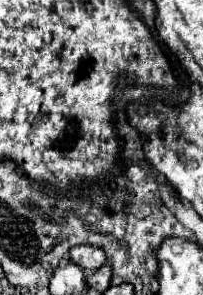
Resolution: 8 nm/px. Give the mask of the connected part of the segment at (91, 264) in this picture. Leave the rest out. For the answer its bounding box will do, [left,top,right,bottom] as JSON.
[70,245,106,269]

